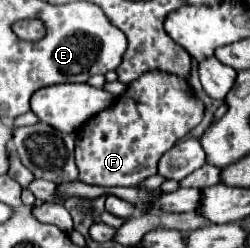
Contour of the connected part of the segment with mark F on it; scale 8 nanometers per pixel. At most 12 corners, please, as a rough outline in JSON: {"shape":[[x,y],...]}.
{"shape":[[144,73],[76,135],[80,181],[134,187],[202,121]]}

